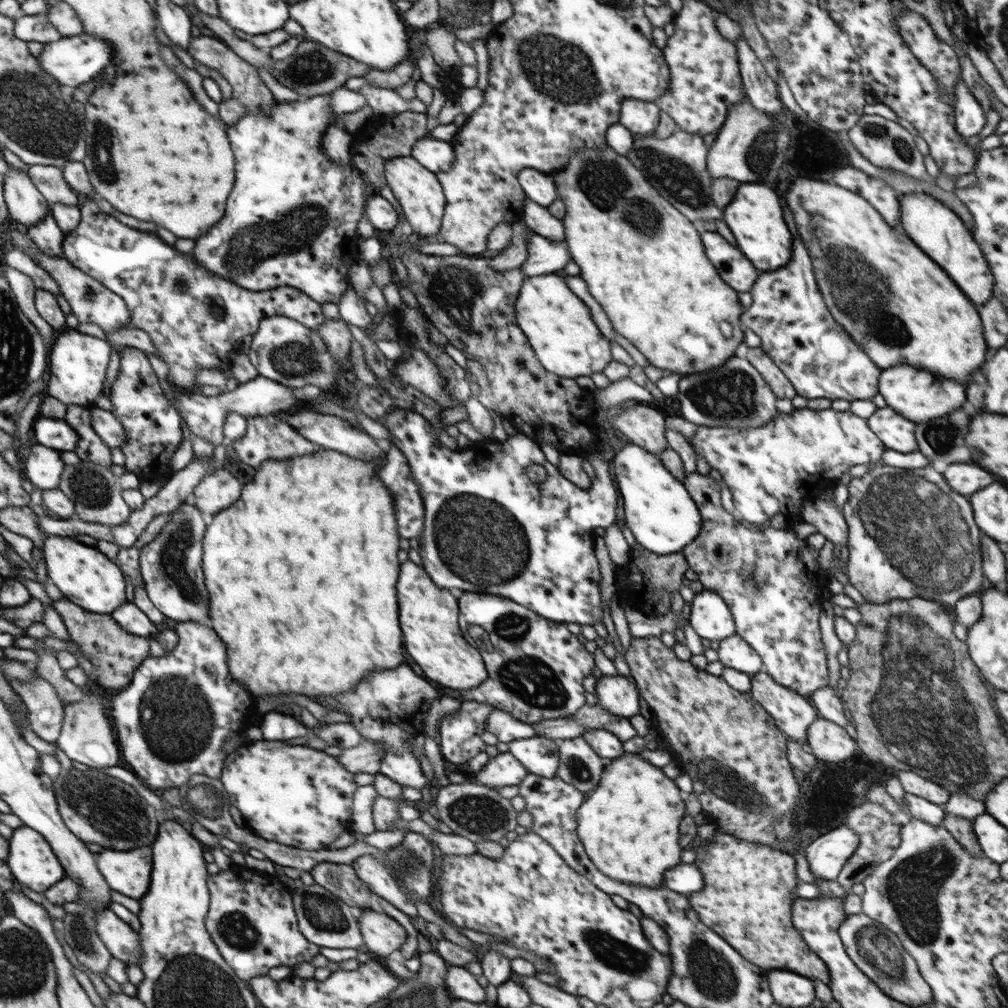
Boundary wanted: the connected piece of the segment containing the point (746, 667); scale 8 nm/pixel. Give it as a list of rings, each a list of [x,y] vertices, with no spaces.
[[[736,634],[720,642],[717,654],[719,661],[725,667],[738,672],[754,676],[764,670],[762,659],[754,648]]]

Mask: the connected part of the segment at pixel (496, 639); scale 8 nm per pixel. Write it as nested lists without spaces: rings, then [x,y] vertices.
[[[466,592],[458,602],[464,638],[474,626],[480,626],[488,634],[488,642],[468,642],[482,654],[488,680],[470,692],[458,692],[461,703],[470,700],[490,703],[525,723],[572,716],[586,704],[582,683],[592,675],[594,658],[577,636],[568,631],[566,623],[542,618],[503,596]]]

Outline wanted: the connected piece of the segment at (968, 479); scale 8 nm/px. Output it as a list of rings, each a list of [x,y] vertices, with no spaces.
[[[950,464],[944,472],[946,476],[946,482],[952,490],[968,496],[968,494],[974,494],[982,488],[986,488],[988,484],[994,482],[994,476],[978,466],[972,466],[972,464]]]

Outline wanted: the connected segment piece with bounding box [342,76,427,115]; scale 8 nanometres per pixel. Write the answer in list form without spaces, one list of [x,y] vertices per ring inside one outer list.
[[[364,76],[349,78],[342,84],[350,90],[361,92],[367,100],[367,104],[375,107],[377,114],[392,115],[404,111],[414,111],[426,114],[426,105],[419,99],[406,101],[395,90],[383,89],[372,86]]]

